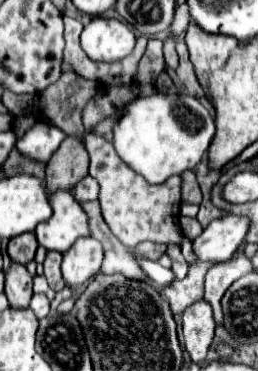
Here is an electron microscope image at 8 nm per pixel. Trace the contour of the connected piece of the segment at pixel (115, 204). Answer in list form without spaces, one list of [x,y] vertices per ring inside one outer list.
[[[86,134],[84,138],[86,150],[90,154],[90,176],[98,180],[100,184],[100,206],[102,206],[102,216],[108,224],[108,228],[114,232],[114,236],[126,246],[134,248],[136,244],[148,240],[148,242],[158,242],[158,244],[174,244],[180,246],[184,240],[184,234],[178,224],[180,216],[180,176],[168,178],[164,184],[148,184],[144,178],[132,172],[118,154],[114,152],[114,146],[106,140],[100,138],[100,134]]]

